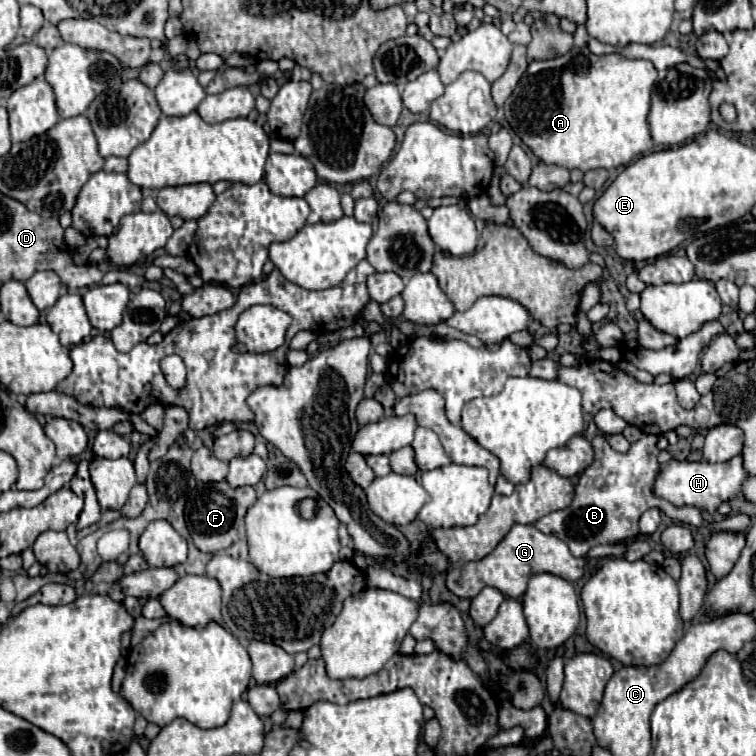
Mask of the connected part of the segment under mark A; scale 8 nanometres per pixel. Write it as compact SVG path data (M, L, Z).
M573 47L569 53L553 57L553 59L545 59L545 61L531 61L527 71L523 73L523 77L519 79L515 91L511 93L511 97L505 101L505 119L509 121L511 129L521 137L521 141L547 165L559 165L559 167L567 167L567 169L581 169L581 171L589 171L589 169L613 169L613 167L621 167L627 165L633 157L643 155L647 151L653 149L653 139L649 133L649 125L647 125L647 115L649 115L649 107L651 107L651 87L657 79L657 69L653 67L651 61L647 59L627 59L621 53L609 53L609 55L593 55L587 47Z

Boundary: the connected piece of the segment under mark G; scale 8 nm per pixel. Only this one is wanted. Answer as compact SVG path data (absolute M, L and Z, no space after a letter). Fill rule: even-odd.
M513 525L507 537L483 559L471 563L457 563L453 569L447 571L447 589L463 599L473 599L483 587L495 587L505 597L519 599L531 575L537 573L553 573L567 581L577 581L583 575L585 559L577 559L571 555L567 543L557 539L555 535L545 535L533 525Z

